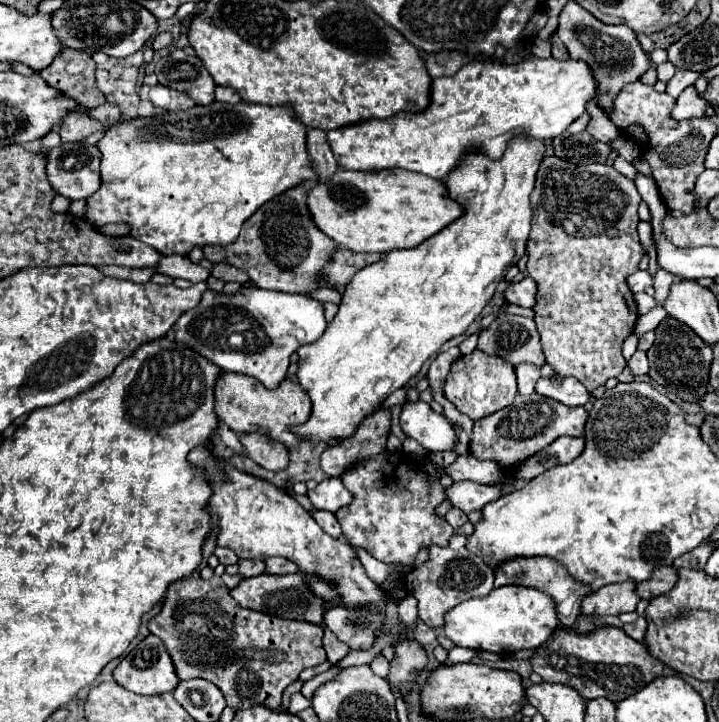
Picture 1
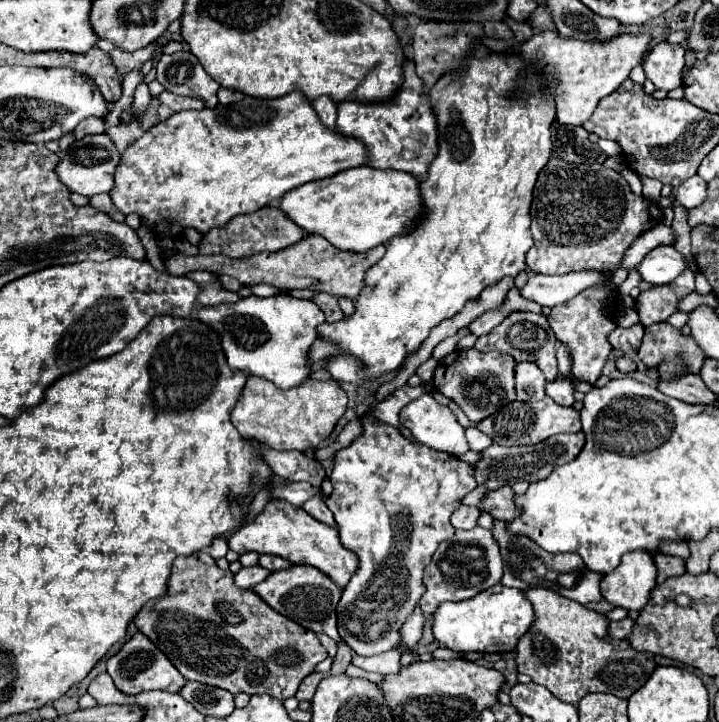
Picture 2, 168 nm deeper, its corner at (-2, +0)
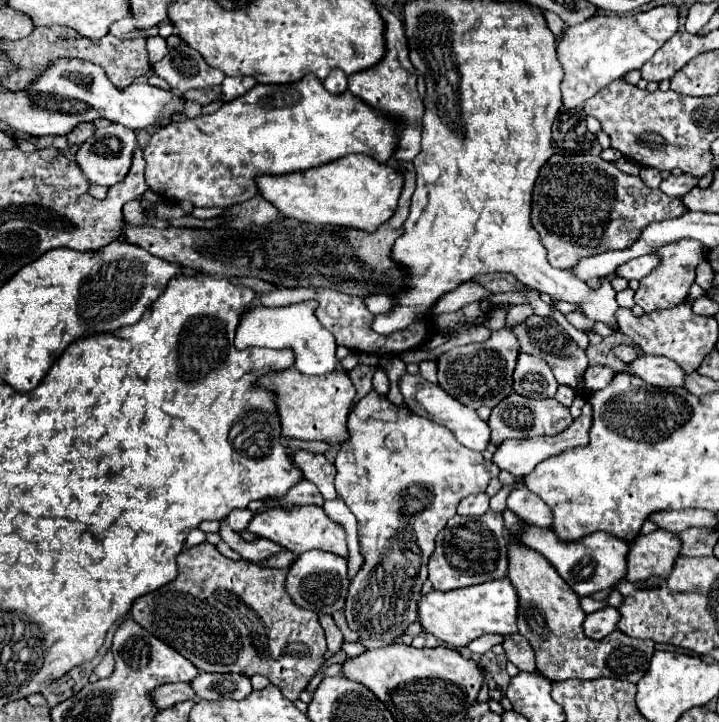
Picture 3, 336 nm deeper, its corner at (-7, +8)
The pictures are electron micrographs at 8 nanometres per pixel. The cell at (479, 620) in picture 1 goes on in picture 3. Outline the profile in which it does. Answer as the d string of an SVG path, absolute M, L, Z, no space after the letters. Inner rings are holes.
M494 579L476 587L462 587L456 591L430 591L420 597L418 603L418 623L426 633L444 641L454 649L466 647L470 641L486 633L512 635L516 633L516 611L518 595L510 579Z

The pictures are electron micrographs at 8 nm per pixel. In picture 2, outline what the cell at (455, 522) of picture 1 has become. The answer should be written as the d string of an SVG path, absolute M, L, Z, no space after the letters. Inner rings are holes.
M457 507L455 513L451 515L451 525L455 529L473 529L477 525L477 517L479 517L479 509L477 507Z

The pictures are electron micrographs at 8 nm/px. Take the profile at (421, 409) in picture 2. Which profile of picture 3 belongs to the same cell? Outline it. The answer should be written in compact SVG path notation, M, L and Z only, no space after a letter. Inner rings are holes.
M404 373L400 379L398 379L398 387L400 387L400 393L404 397L404 403L408 405L408 409L420 417L426 417L426 419L432 419L444 427L448 427L456 439L472 449L472 451L484 451L488 447L488 441L490 441L490 427L486 421L482 421L478 417L478 413L472 409L472 407L464 407L460 401L456 401L452 395L448 395L444 389L440 389L436 383L430 383L426 381L420 373L416 375L410 375L410 373Z

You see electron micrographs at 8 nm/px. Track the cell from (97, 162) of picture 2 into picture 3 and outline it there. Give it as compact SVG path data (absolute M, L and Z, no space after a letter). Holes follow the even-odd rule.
M112 123L112 125L108 125L108 129L96 129L96 135L92 135L86 143L80 145L80 149L76 153L76 163L80 165L82 173L90 179L90 183L112 187L118 181L122 181L126 177L126 173L130 171L132 155L136 151L136 147L138 147L136 133L128 127L120 127L120 125Z

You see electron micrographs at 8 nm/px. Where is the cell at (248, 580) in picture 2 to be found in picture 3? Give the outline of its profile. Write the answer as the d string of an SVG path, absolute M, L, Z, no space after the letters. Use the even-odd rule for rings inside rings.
M282 549L278 555L272 555L270 559L266 559L266 563L272 565L272 567L284 567L284 569L288 569L296 561L296 557L298 557L296 553Z

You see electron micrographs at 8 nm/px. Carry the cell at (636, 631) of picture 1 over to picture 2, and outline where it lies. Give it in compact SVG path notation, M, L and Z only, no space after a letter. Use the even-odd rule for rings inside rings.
M629 617L623 619L623 621L611 623L611 637L615 637L615 639L627 639L631 635L631 631L633 631L633 625L635 625L635 621L629 619Z

